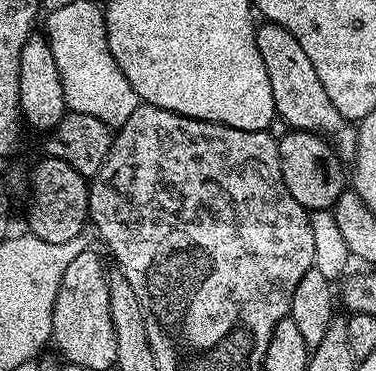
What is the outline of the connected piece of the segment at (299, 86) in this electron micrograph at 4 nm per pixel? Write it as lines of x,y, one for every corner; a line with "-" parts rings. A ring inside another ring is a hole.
268,20
262,21
256,31
255,44
259,48
259,56
263,56
267,80
271,80
271,96
275,100
277,117
293,130
324,135
342,159
352,159
357,153
357,126
344,118
335,104
331,104
331,96
327,96
327,88
323,88
307,52
303,52
303,44
299,44
291,32

